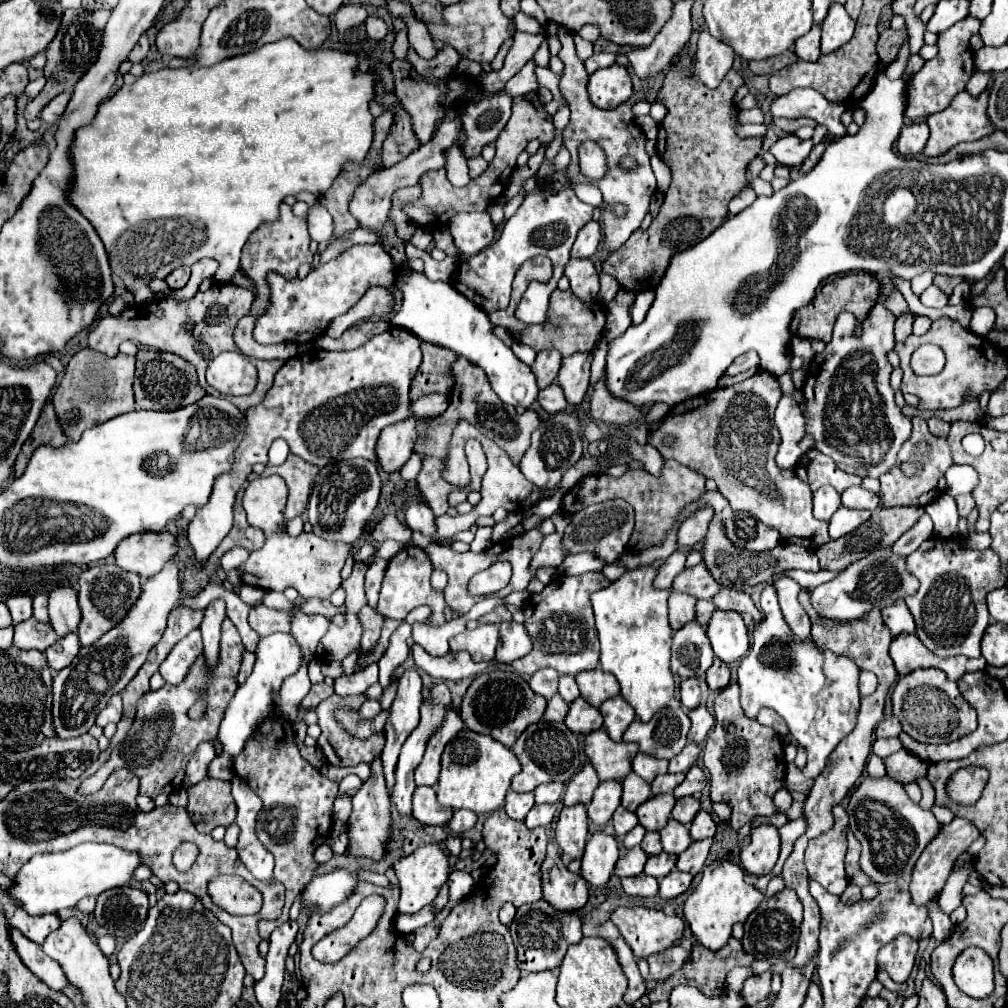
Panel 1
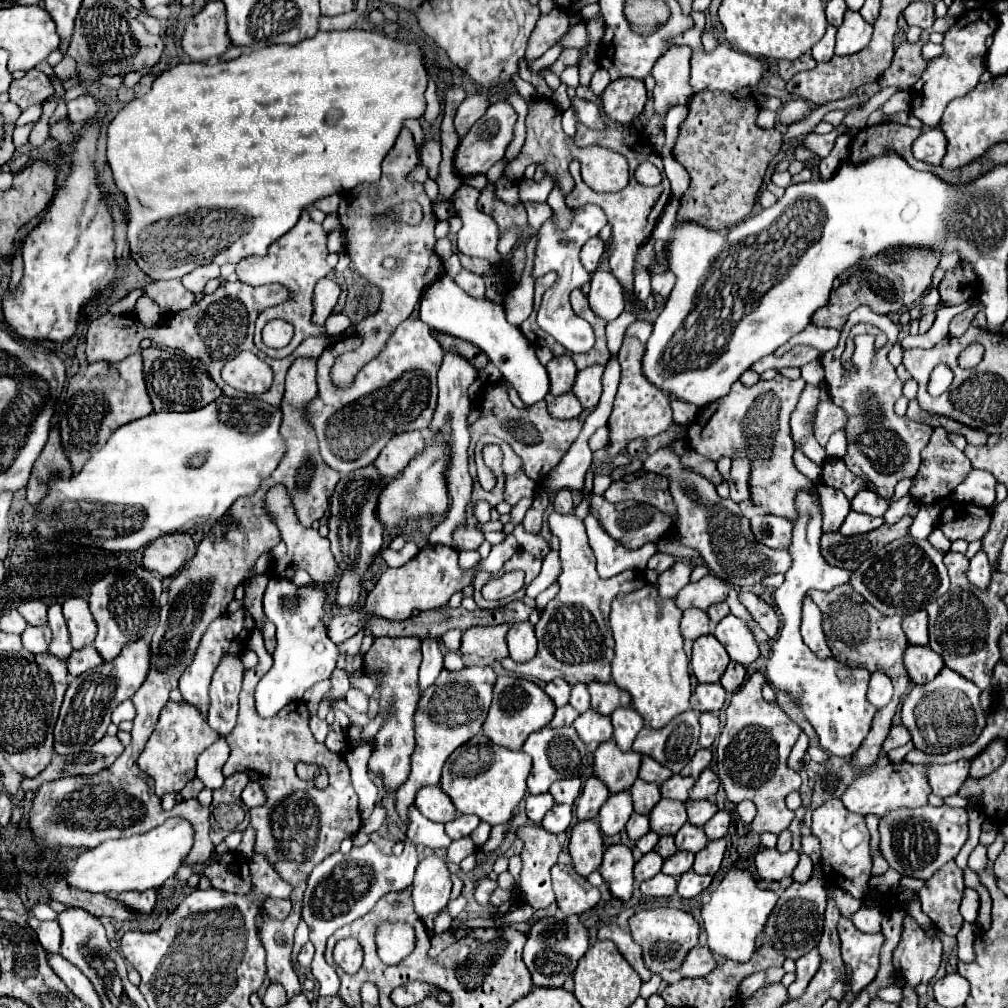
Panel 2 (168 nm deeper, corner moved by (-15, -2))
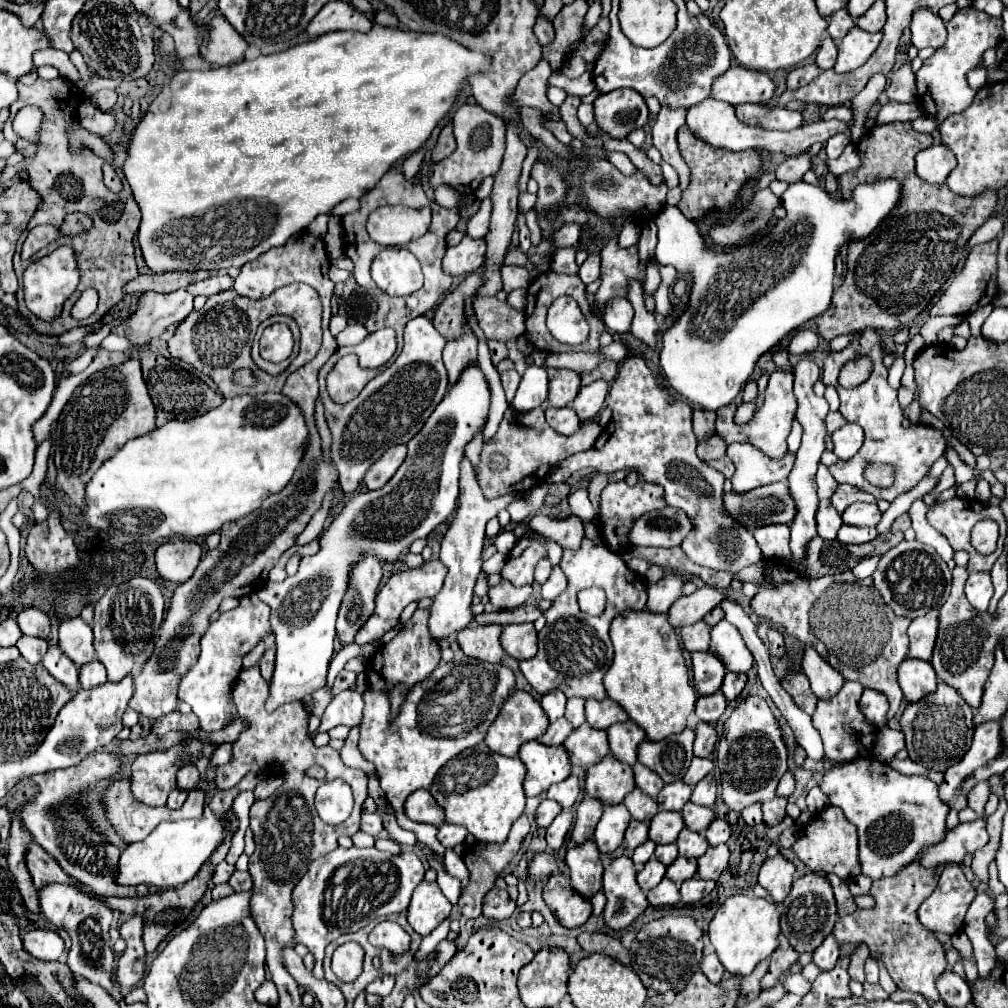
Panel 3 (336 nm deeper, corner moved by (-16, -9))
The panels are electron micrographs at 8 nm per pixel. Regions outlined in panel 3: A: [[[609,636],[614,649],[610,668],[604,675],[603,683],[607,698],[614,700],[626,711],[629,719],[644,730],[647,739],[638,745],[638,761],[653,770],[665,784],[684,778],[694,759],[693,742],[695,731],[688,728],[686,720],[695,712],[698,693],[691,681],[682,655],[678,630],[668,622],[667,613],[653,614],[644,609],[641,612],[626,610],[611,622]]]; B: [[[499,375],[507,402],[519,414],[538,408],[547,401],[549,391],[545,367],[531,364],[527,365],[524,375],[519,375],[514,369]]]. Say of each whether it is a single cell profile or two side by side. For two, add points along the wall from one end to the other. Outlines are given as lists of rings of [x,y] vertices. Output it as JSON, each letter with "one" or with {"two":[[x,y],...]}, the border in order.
{"A":{"two":[[687,727],[663,739],[655,741],[647,739]]},"B":{"two":[[522,375],[515,390],[510,405]]}}

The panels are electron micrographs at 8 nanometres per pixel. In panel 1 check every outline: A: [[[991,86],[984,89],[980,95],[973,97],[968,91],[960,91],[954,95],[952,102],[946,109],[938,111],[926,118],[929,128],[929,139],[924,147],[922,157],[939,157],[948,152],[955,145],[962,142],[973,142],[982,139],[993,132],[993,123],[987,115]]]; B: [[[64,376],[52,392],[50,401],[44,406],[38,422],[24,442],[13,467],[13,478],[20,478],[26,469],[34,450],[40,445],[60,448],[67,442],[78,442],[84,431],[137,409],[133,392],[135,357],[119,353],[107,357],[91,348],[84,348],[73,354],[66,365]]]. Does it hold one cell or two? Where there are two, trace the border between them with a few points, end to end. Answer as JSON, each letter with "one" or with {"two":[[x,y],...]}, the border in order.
{"A":"one","B":{"two":[[50,401],[55,411],[57,423],[68,441]]}}

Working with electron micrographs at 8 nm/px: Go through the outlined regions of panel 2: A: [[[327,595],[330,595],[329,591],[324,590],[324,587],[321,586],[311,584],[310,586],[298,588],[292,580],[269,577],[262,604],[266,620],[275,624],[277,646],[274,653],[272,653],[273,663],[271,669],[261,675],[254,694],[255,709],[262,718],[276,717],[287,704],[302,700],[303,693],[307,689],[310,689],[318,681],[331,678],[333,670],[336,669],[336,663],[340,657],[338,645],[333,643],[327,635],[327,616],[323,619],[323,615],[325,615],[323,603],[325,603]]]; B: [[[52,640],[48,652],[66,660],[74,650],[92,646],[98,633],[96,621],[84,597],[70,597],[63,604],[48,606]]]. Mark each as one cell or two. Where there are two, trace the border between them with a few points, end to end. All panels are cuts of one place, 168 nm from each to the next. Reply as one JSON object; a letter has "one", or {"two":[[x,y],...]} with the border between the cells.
{"A":"one","B":{"two":[[62,604],[62,617],[66,623],[70,645],[74,649]]}}

